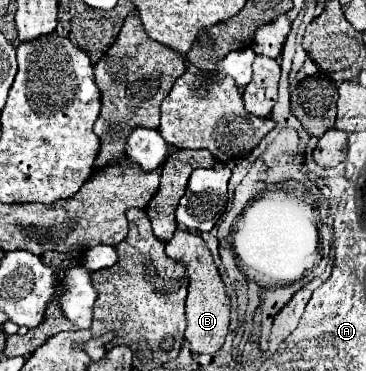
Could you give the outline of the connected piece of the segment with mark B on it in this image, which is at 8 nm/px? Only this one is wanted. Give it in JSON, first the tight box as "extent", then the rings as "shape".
{"extent":[165,230,231,354],"shape":[[[177,230],[173,240],[165,246],[167,256],[173,260],[181,260],[187,266],[189,274],[189,294],[187,294],[187,330],[185,340],[191,344],[193,354],[213,354],[217,352],[225,336],[229,332],[229,318],[231,318],[231,300],[225,290],[225,282],[213,262],[213,256],[205,244],[205,240],[189,230]]]}

